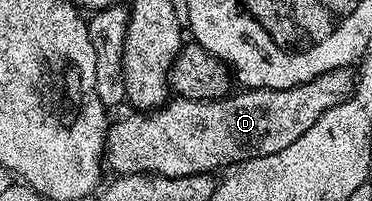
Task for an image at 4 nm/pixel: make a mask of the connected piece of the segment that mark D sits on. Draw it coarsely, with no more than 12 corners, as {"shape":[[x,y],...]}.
{"shape":[[356,72],[221,100],[109,125],[111,173],[217,168],[292,146]]}

